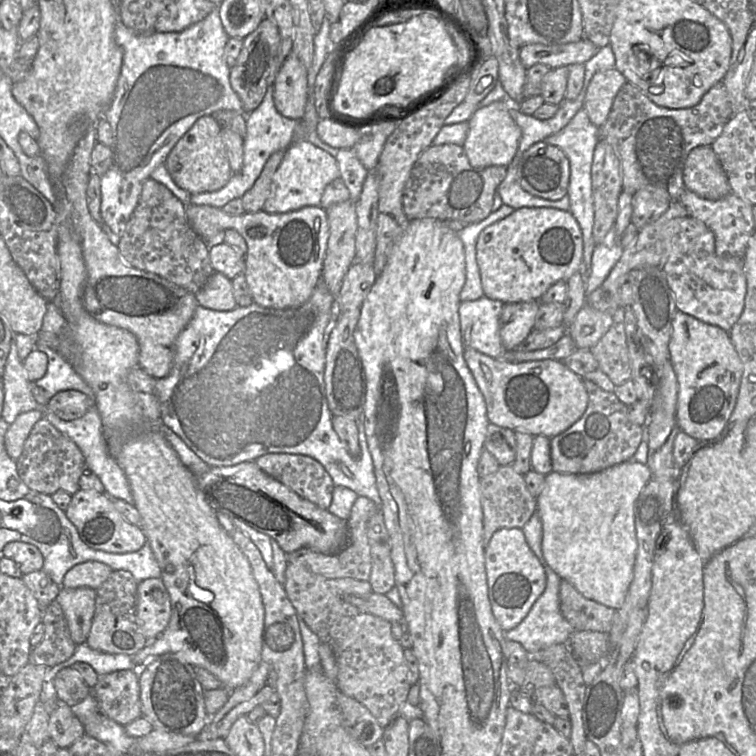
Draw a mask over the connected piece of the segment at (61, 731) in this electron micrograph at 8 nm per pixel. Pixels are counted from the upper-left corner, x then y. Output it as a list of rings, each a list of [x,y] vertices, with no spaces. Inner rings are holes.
[[[58,702],[50,712],[49,735],[59,748],[69,748],[74,742],[85,735],[83,724],[68,704]]]

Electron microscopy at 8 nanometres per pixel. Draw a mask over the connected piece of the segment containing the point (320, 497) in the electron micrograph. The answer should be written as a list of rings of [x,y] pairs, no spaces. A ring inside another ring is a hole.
[[[271,453],[255,460],[269,476],[302,498],[328,510],[335,485],[323,465],[306,455]]]

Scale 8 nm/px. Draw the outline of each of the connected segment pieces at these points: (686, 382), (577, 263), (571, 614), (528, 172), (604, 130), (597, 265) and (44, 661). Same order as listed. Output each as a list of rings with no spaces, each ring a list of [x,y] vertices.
[[[678,310],[672,322],[669,359],[678,382],[676,419],[680,430],[698,441],[717,438],[734,410],[743,375],[743,364],[729,333],[718,326],[707,324]]]
[[[523,207],[481,231],[476,260],[484,296],[505,304],[539,301],[552,285],[581,272],[582,231],[570,211]]]
[[[562,579],[559,589],[560,611],[575,631],[609,633],[614,609],[583,596],[569,581]]]
[[[537,142],[523,153],[517,179],[520,186],[534,196],[560,200],[568,193],[570,163],[559,147]]]
[[[627,81],[616,95],[607,120],[599,127],[599,140],[608,142],[619,157],[622,191],[634,195],[641,189],[664,189],[673,201],[679,201],[686,190],[683,170],[688,155],[697,147],[711,146],[733,115],[722,83],[714,85],[693,107],[669,109],[656,105]]]
[[[614,225],[602,242],[595,246],[590,273],[586,280],[586,296],[605,281],[623,252],[621,237],[617,235]]]
[[[57,600],[44,608],[42,623],[44,637],[38,646],[32,648],[29,661],[52,668],[68,660],[77,645],[70,636],[64,612]]]

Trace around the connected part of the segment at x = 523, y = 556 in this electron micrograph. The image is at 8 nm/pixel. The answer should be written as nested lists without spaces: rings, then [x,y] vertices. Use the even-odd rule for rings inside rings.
[[[522,528],[495,531],[484,549],[488,596],[492,613],[504,632],[515,628],[543,593],[547,577],[543,565],[529,547]]]

